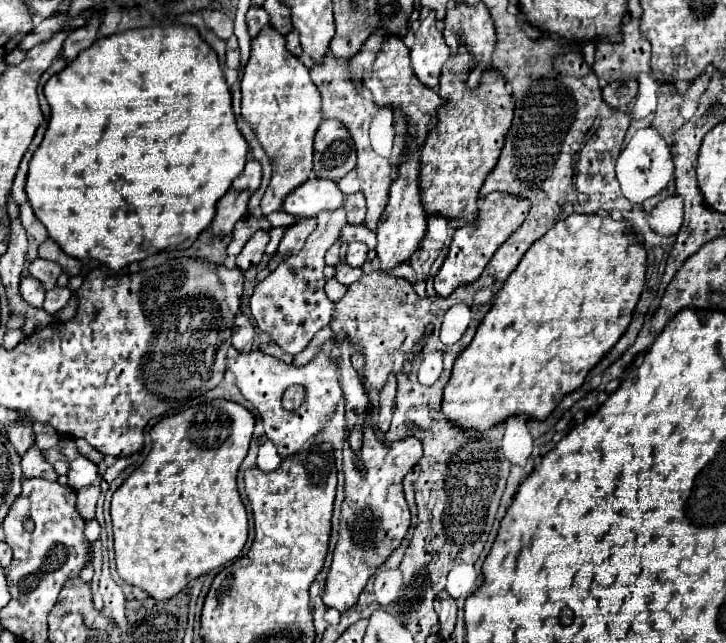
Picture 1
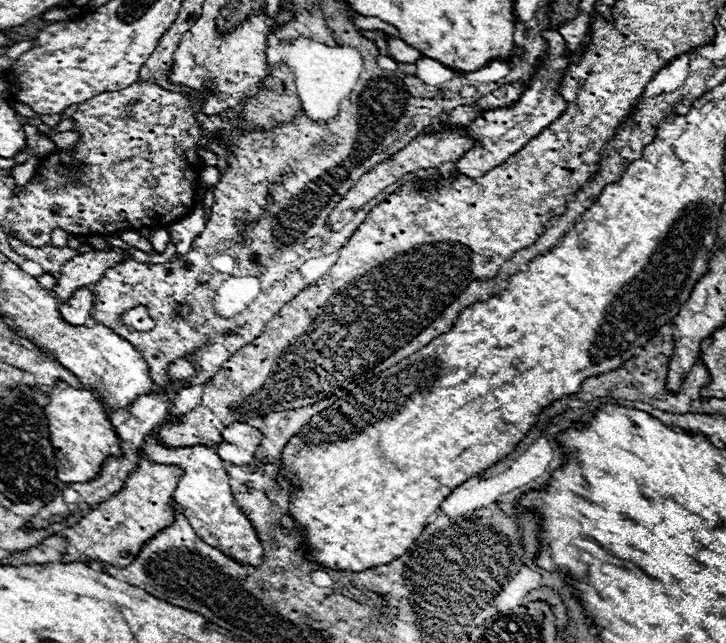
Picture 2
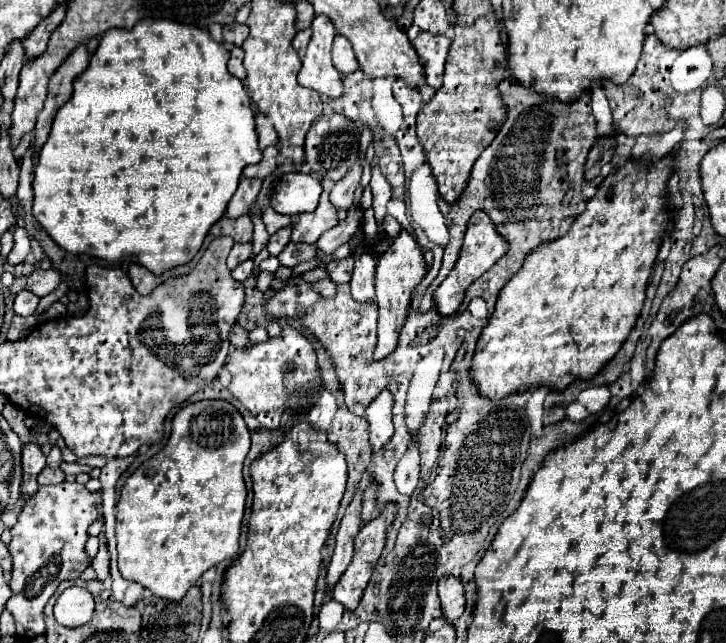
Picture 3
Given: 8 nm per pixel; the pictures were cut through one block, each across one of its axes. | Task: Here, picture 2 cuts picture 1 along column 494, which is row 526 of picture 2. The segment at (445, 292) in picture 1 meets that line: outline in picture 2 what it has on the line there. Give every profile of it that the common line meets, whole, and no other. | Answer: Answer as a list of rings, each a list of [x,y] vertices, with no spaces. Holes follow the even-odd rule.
[[[152,432],[144,438],[140,452],[154,464],[170,464],[170,466],[178,466],[184,470],[182,478],[176,484],[176,492],[172,494],[172,500],[180,508],[184,518],[192,524],[192,528],[198,528],[196,534],[204,542],[218,546],[226,556],[234,558],[240,564],[250,564],[250,566],[262,564],[262,546],[256,538],[256,532],[250,520],[238,510],[232,498],[224,462],[216,456],[214,448],[202,446],[202,444],[184,446],[184,448],[168,448],[166,444],[158,440],[158,434]]]

